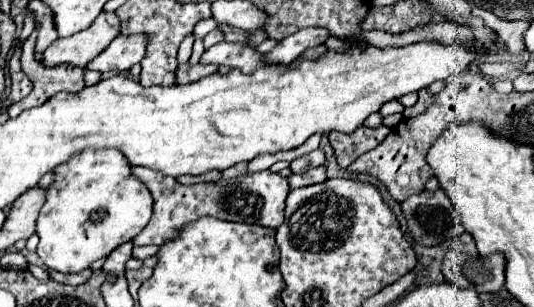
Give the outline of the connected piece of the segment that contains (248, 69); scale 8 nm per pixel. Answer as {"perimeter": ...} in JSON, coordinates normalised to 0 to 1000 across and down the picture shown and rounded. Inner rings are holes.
{"perimeter":[[[414,134],[391,160],[384,160],[384,173],[376,179],[376,205],[403,205],[403,212],[425,212],[436,225],[448,225],[455,238],[474,238],[485,218],[500,218],[507,205],[496,199],[496,186],[474,160],[474,153],[459,153],[451,140],[425,140]]]}

